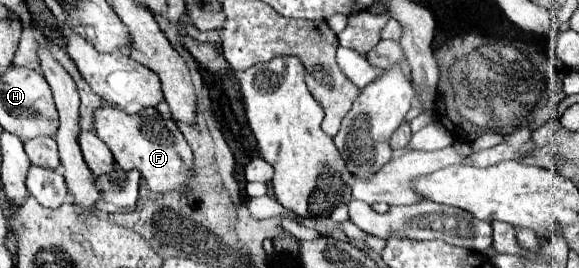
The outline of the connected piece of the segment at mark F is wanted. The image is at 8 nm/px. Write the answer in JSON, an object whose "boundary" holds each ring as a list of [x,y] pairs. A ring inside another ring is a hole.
{"boundary":[[[101,107],[95,117],[97,137],[111,149],[117,165],[123,171],[137,169],[153,193],[169,193],[189,187],[193,175],[193,151],[185,141],[183,133],[177,129],[173,119],[163,117],[157,109],[145,109],[137,115],[125,115],[115,107]]]}

